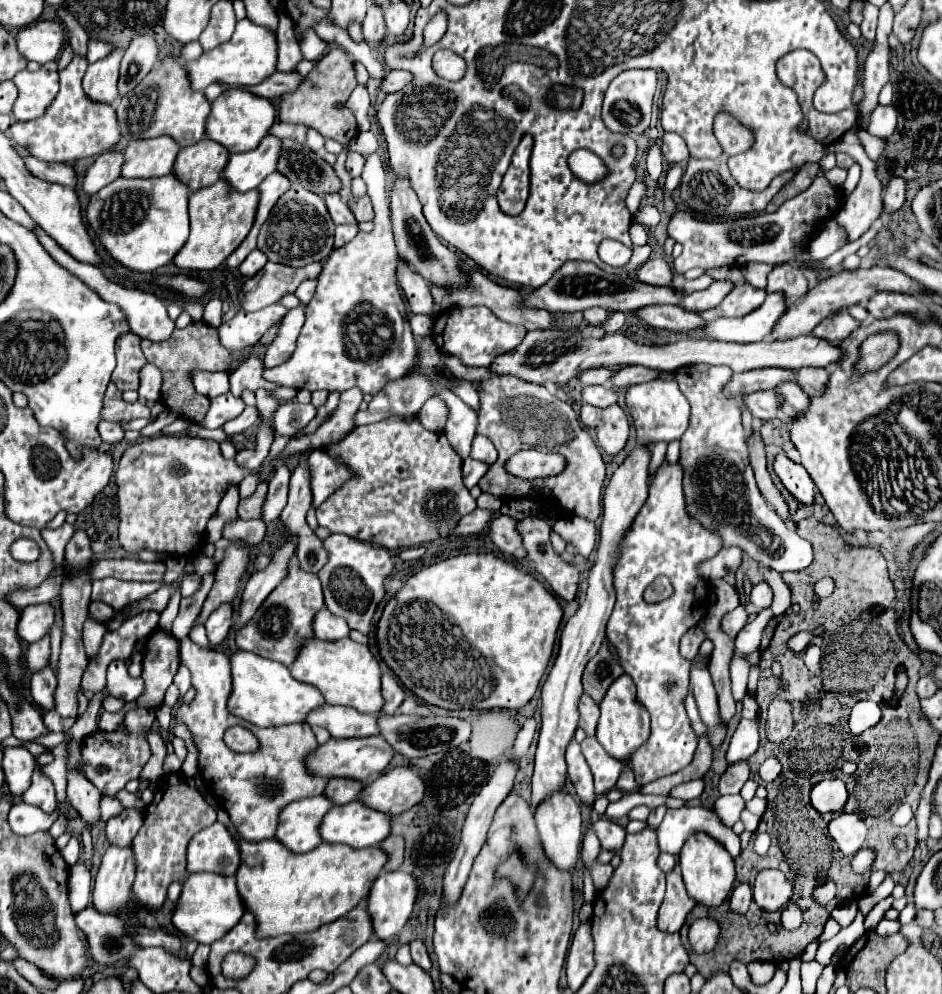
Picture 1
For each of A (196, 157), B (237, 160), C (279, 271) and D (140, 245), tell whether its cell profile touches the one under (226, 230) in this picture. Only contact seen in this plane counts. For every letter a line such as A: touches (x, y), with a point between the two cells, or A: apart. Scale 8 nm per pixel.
A: touches (207, 186)
B: touches (235, 189)
C: apart
D: touches (189, 227)

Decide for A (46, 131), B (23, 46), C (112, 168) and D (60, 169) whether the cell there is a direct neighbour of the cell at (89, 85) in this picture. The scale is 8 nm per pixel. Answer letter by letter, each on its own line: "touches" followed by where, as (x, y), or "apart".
A: touches (87, 93)
B: apart
C: apart
D: apart

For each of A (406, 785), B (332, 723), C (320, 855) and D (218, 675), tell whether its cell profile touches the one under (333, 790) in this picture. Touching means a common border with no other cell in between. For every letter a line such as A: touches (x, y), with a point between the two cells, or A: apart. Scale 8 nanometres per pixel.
A: touches (361, 790)
B: apart
C: apart
D: touches (325, 785)

